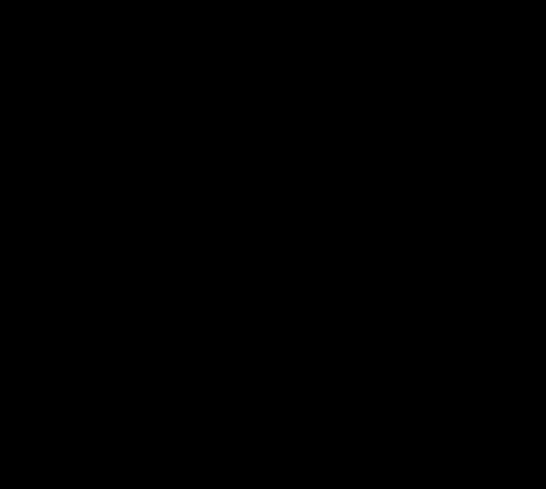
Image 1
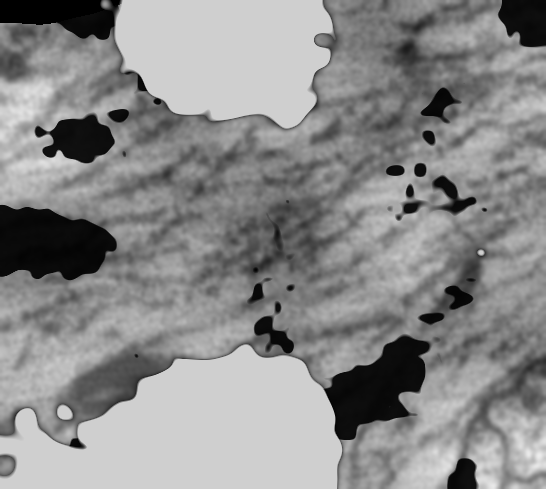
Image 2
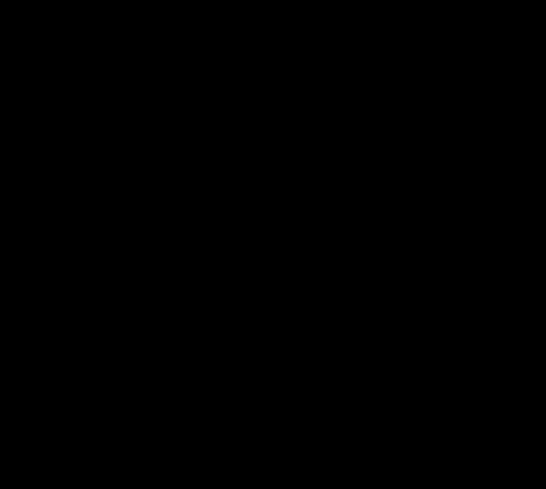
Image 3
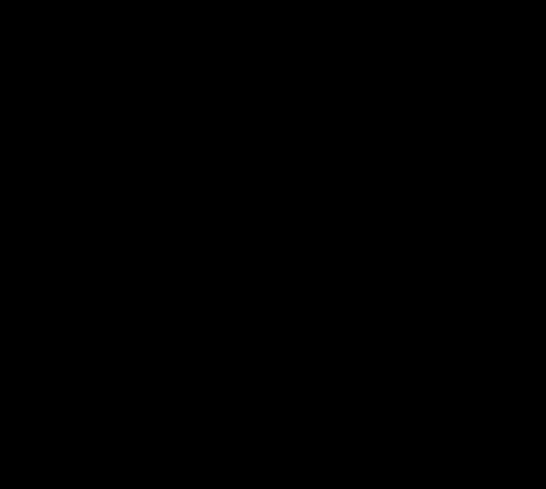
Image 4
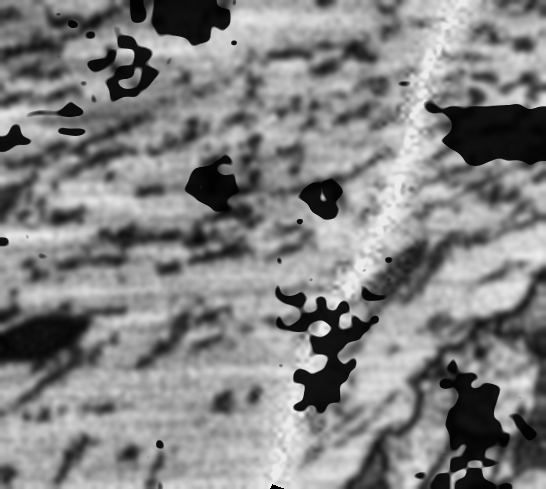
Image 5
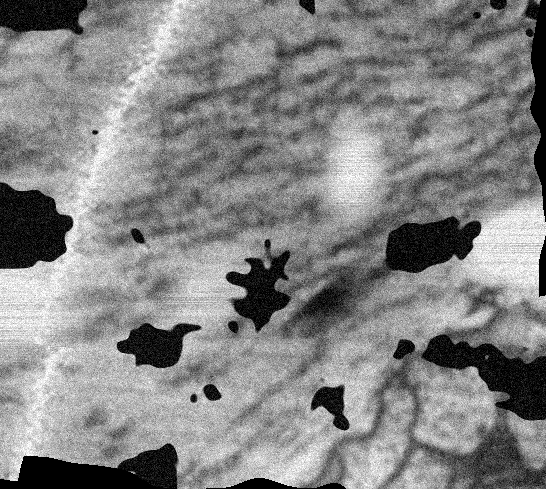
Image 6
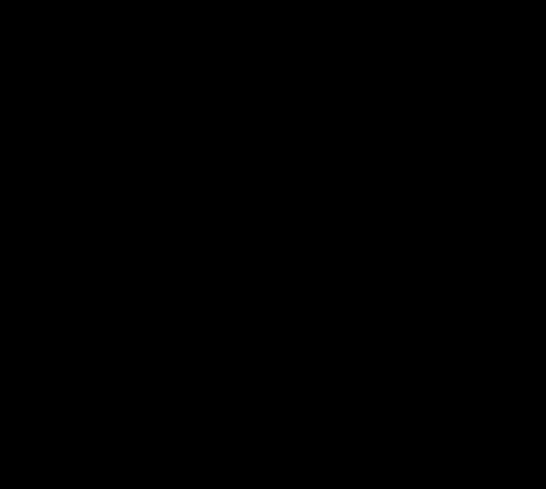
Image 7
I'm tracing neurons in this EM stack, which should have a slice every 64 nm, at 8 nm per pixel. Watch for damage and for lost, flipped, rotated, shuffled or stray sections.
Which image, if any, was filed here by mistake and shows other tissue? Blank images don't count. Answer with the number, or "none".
none

